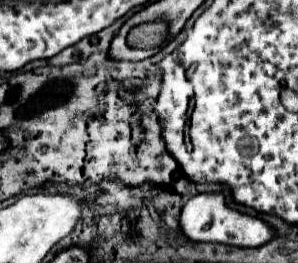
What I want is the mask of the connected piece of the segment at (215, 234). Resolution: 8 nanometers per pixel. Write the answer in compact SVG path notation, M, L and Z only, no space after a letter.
M201 193L197 197L191 197L181 209L179 223L191 241L203 241L203 243L223 243L223 245L233 245L233 247L259 247L273 237L273 229L261 219L229 209L221 193Z

